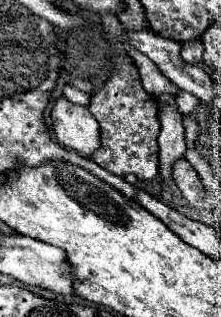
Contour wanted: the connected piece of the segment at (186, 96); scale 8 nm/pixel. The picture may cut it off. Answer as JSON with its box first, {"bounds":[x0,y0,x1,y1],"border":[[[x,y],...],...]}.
{"bounds":[177,90,197,116],"border":[[[179,90],[179,92],[177,92],[177,106],[179,106],[181,114],[189,116],[189,114],[193,112],[193,108],[197,106],[197,98],[195,98],[193,94],[189,94],[189,92]]]}

